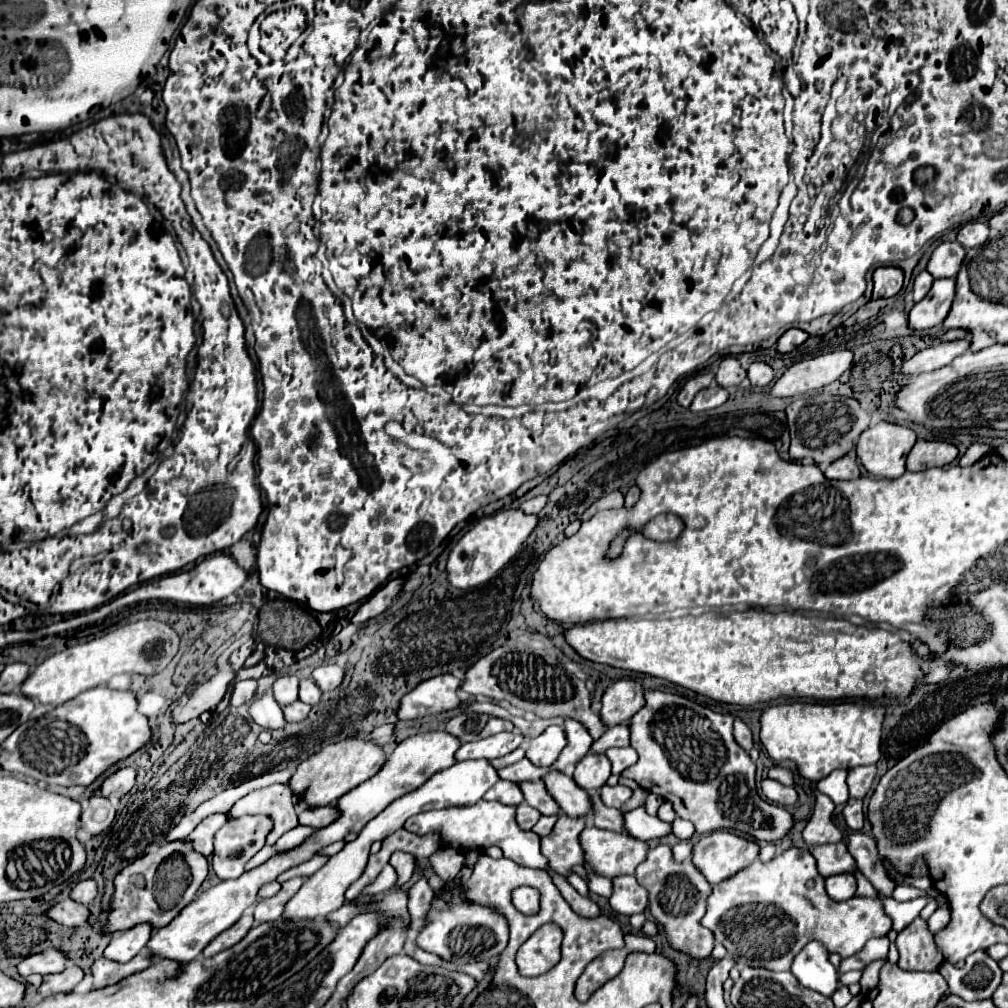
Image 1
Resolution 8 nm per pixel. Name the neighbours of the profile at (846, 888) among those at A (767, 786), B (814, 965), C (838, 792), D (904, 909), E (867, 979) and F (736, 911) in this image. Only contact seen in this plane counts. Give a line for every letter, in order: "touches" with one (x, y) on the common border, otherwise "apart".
A: apart
B: apart
C: apart
D: apart
E: apart
F: touches (832, 898)

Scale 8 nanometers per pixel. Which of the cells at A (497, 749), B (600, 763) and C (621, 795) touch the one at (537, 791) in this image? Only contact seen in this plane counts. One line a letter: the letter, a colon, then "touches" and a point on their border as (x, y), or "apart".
A: apart
B: apart
C: apart

